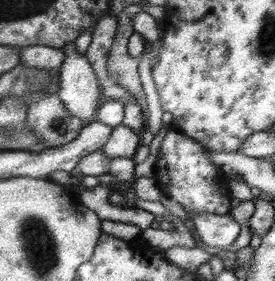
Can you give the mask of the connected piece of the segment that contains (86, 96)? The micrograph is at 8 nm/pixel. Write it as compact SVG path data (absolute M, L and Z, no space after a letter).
M67 42L62 49L65 58L58 71L59 91L56 95L71 115L87 124L96 119L97 107L104 100L101 83L86 56L77 52L74 42Z

